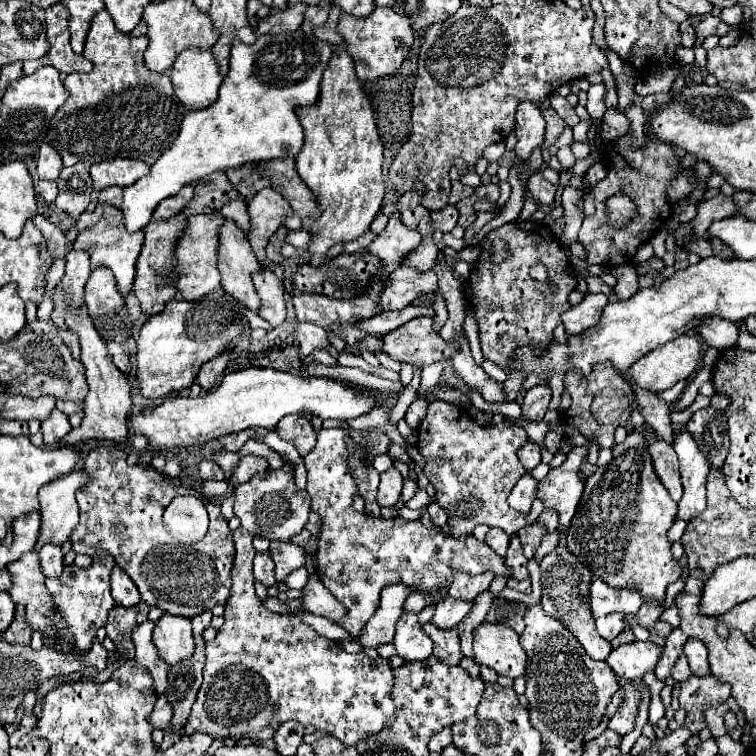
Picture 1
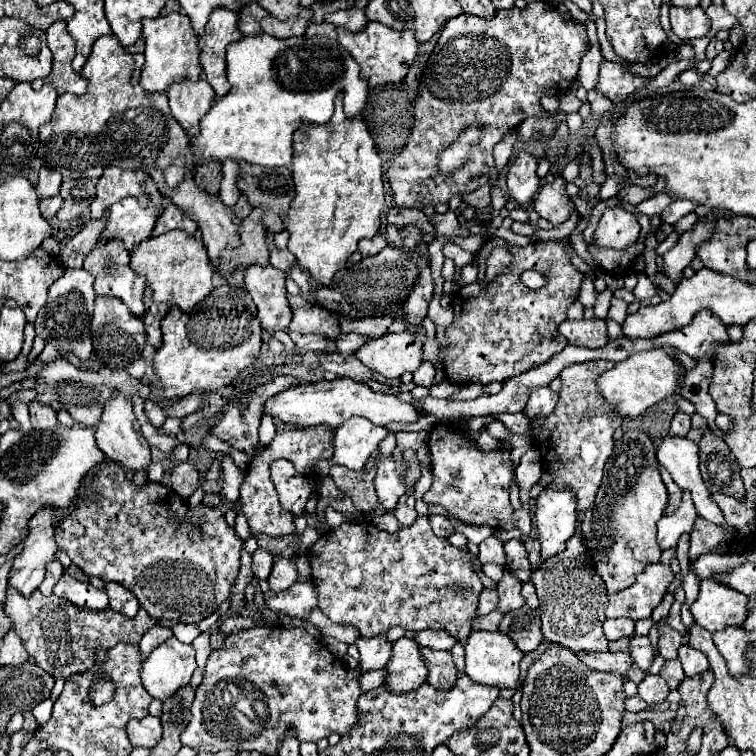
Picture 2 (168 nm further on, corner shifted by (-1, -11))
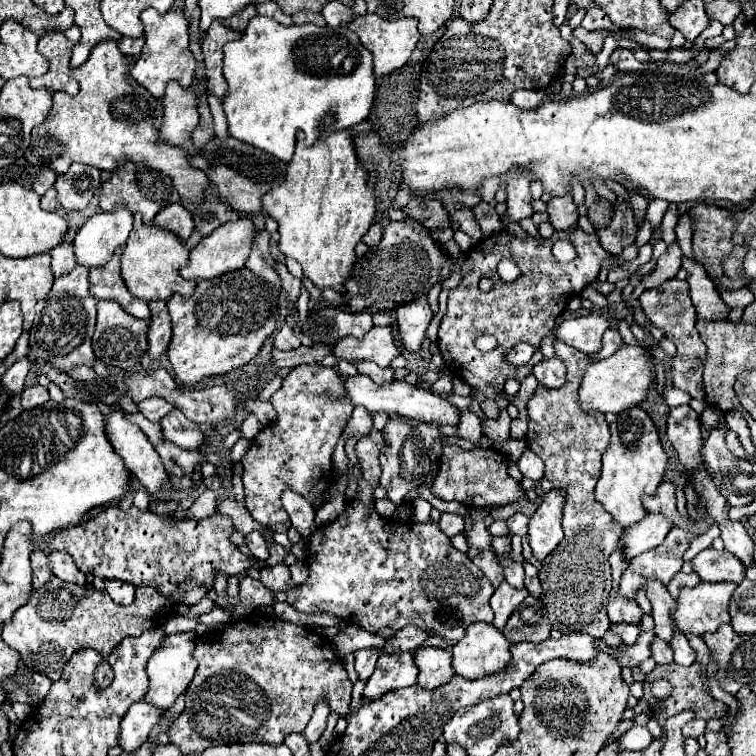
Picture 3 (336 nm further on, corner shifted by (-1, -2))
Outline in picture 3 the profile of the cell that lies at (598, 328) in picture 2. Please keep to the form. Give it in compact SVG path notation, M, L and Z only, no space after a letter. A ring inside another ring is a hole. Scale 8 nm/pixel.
M578 315L562 321L556 327L556 337L574 349L590 355L602 347L602 333L608 329L608 321L602 315Z

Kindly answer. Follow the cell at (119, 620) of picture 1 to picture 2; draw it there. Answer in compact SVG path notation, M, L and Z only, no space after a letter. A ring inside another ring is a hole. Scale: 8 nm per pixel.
M8 586L4 610L12 618L14 630L22 638L28 654L36 660L40 668L44 668L56 680L66 680L72 674L90 670L94 664L96 646L104 646L108 650L118 642L138 644L140 636L156 624L156 620L152 620L142 608L134 618L126 618L124 614L112 608L102 612L88 612L72 606L64 598L42 596L40 590L34 590L30 596L20 596L20 592L16 592L16 588L12 586Z

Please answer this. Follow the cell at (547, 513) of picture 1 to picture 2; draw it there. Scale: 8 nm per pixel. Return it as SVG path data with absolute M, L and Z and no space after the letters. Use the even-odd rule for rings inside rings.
M535 538L525 542L525 547L528 552L528 557L533 568L538 568L541 565L540 543Z

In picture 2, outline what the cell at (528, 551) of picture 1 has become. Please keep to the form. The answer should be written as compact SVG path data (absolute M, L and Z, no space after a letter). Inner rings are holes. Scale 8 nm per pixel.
M508 540L504 544L504 552L506 552L506 568L520 580L520 582L528 582L530 574L532 574L532 566L528 560L528 552L524 548L522 540Z

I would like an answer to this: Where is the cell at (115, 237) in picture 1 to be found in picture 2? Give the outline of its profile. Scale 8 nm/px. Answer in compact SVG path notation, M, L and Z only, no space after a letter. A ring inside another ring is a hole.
M122 240L98 242L92 248L92 252L86 256L84 268L96 276L94 290L96 290L98 296L116 296L116 298L120 298L130 308L130 312L134 316L142 316L144 314L142 294L144 294L146 280L144 280L144 276L140 276L138 272L134 272L130 268L130 252L124 248L124 242Z

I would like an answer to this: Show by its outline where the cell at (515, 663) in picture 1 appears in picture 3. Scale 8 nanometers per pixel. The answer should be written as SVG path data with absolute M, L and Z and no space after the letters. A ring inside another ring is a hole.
M472 623L466 629L466 635L452 647L452 671L454 675L460 675L464 679L480 679L484 675L502 671L504 667L510 665L510 641L494 627L488 623Z

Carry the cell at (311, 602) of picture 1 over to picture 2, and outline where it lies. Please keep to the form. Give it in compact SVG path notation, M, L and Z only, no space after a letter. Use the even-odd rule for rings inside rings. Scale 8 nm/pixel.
M310 580L296 582L288 592L266 592L266 604L274 612L284 612L290 618L306 620L314 608L318 608L316 588Z

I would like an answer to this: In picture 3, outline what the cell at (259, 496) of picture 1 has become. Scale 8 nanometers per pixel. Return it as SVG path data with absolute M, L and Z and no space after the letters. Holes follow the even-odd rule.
M298 365L292 369L284 377L282 387L270 397L270 403L276 409L276 421L252 439L250 451L242 459L242 481L246 507L252 519L282 533L290 529L288 513L280 503L284 489L292 489L306 497L316 509L322 505L322 497L332 487L334 479L332 451L354 407L344 399L344 379L340 373L322 365ZM328 393L340 395L340 399L332 401Z

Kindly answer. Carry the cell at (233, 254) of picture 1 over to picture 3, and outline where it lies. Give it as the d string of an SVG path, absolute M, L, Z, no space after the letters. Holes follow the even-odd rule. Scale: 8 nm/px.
M116 41L98 43L88 61L72 69L72 79L78 81L80 93L76 97L68 93L52 95L50 117L40 127L32 129L32 143L24 157L30 165L50 167L58 175L66 173L72 163L84 163L106 171L114 171L126 161L144 163L172 177L182 201L196 207L198 201L206 199L204 189L208 187L208 177L204 171L188 167L184 149L168 147L158 141L164 117L162 101L130 79L130 63L132 61L118 51Z

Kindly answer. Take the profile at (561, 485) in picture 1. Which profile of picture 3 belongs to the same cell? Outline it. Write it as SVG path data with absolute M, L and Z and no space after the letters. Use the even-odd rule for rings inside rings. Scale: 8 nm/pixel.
M552 489L546 493L530 519L528 525L528 539L532 553L538 561L542 561L548 553L556 549L556 545L564 539L562 531L562 507L566 495L560 489Z

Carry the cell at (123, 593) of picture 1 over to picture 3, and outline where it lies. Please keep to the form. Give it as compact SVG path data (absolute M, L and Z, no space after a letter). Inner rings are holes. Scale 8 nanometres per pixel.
M116 579L106 581L106 591L118 605L130 605L134 601L134 589L136 587L132 587L130 583L120 583Z

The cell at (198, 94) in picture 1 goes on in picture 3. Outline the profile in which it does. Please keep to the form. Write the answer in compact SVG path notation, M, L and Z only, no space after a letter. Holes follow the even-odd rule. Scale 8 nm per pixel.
M176 81L168 83L162 97L164 123L160 127L160 141L180 147L190 139L194 127L198 125L198 105L192 87L184 89Z

